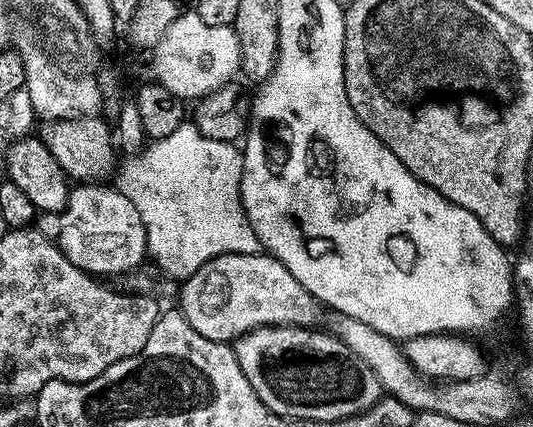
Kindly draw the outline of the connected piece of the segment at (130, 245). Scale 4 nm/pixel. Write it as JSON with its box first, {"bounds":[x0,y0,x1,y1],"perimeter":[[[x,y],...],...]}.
{"bounds":[37,182,147,278],"perimeter":[[[79,182],[74,185],[67,193],[67,201],[60,212],[44,212],[38,217],[37,227],[41,234],[45,234],[45,238],[49,242],[53,242],[57,246],[57,250],[61,250],[61,254],[65,254],[65,258],[69,258],[69,262],[73,262],[73,266],[77,266],[82,272],[89,272],[96,278],[109,278],[123,275],[124,272],[132,272],[144,263],[147,256],[147,239],[145,238],[145,222],[141,222],[141,214],[137,214],[137,206],[133,206],[133,202],[129,202],[129,198],[125,198],[125,194],[119,192],[118,187],[108,186],[103,182]]]}

